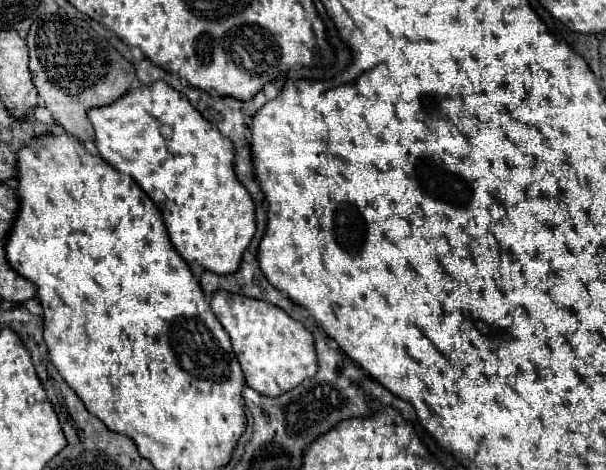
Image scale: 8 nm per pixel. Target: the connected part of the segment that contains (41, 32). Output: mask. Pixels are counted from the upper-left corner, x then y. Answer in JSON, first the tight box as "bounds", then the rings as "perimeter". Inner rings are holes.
{"bounds":[27,18,135,142],"perimeter":[[[37,18],[31,24],[27,46],[31,56],[29,68],[33,84],[45,108],[51,110],[53,120],[61,124],[69,136],[75,136],[81,142],[93,140],[95,132],[87,112],[91,108],[113,104],[125,96],[135,82],[135,66],[81,18]]]}

